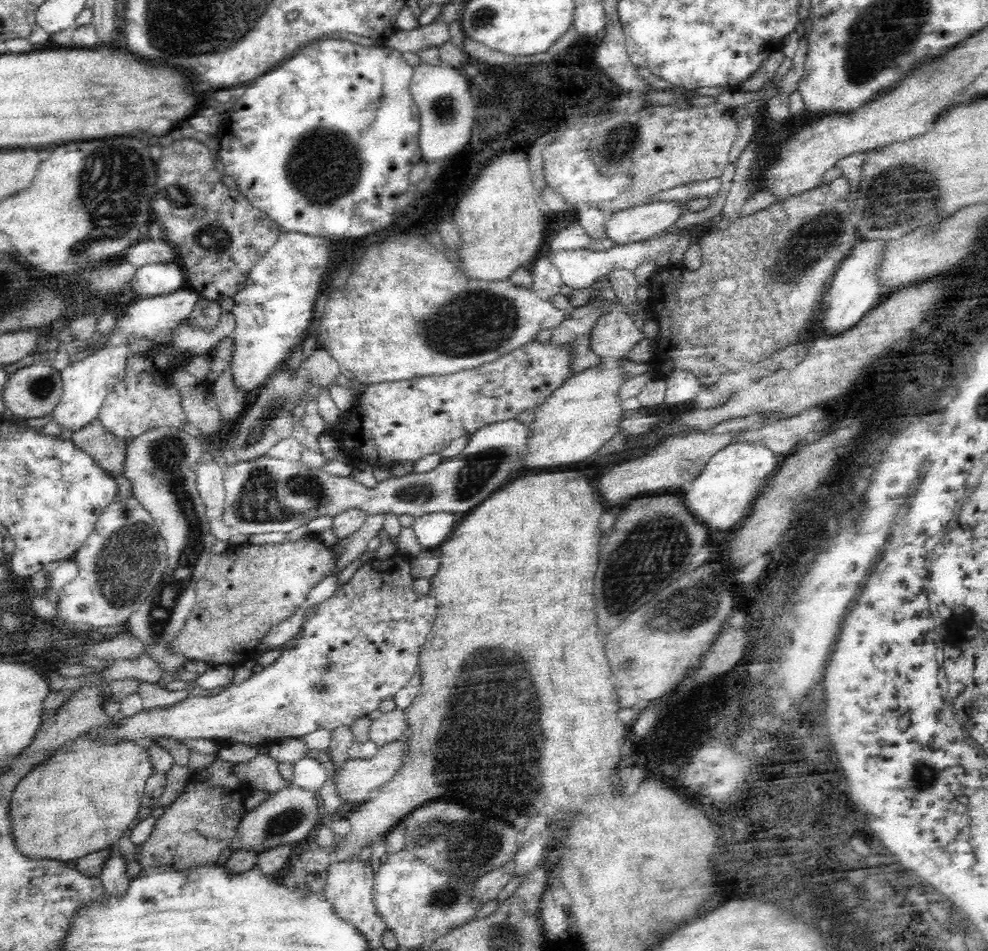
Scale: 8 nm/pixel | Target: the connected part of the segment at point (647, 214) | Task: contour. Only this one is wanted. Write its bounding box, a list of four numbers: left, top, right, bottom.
[601,201,686,245]

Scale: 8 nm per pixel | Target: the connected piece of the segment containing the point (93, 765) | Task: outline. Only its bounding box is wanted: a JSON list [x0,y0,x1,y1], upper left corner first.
[7,736,152,860]

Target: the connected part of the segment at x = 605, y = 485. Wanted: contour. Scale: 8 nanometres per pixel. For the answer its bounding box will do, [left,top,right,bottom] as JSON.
[596,414,782,507]

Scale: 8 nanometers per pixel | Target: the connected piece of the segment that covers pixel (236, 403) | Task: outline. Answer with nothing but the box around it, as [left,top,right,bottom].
[212,366,246,423]

